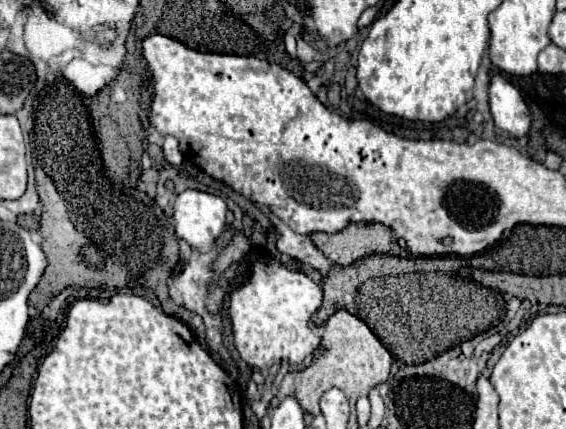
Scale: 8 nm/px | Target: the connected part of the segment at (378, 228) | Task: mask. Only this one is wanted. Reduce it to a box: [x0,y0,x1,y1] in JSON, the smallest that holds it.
[310,224,406,266]

